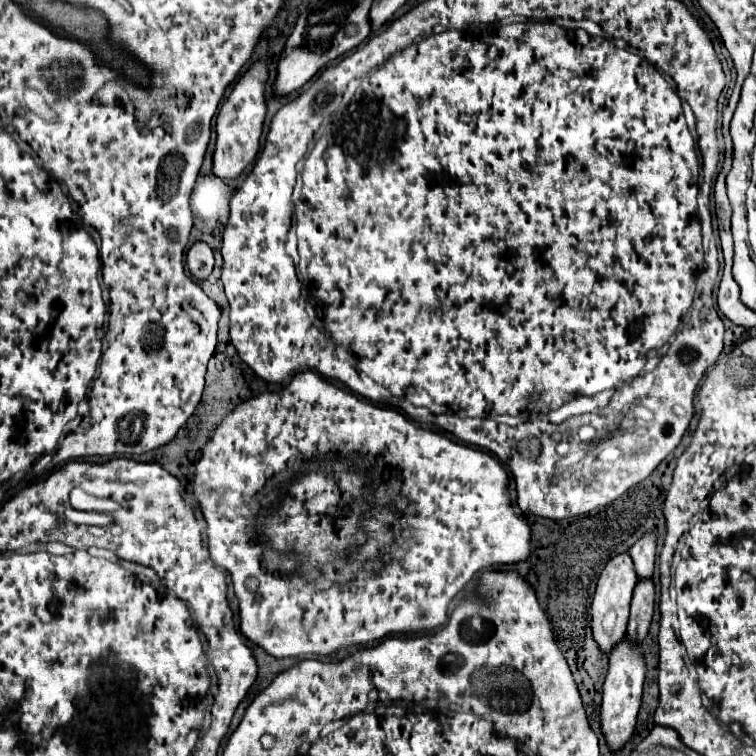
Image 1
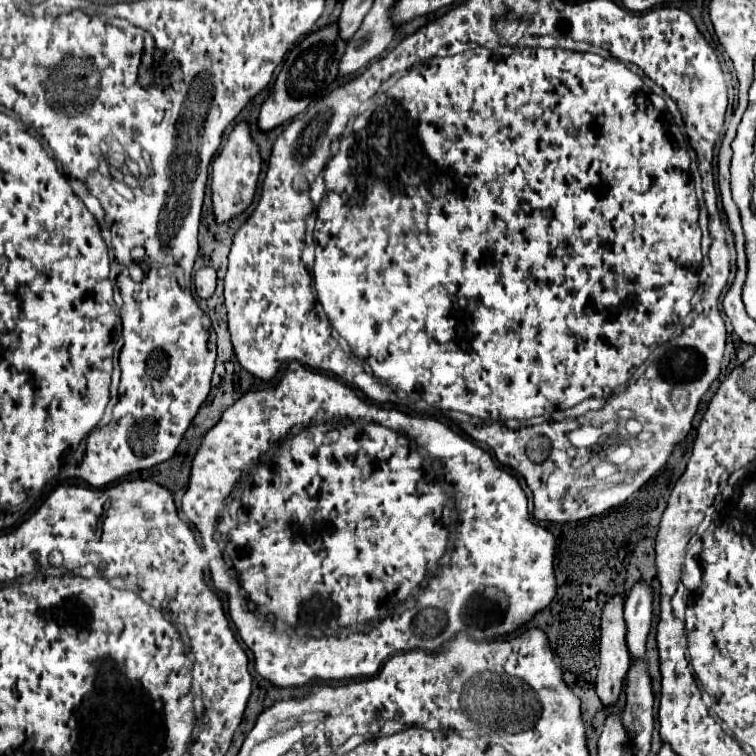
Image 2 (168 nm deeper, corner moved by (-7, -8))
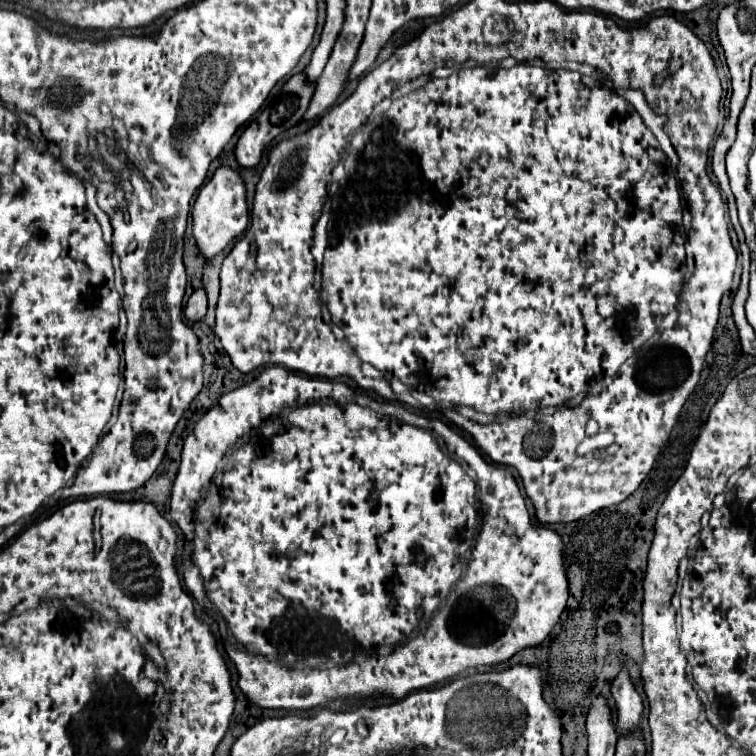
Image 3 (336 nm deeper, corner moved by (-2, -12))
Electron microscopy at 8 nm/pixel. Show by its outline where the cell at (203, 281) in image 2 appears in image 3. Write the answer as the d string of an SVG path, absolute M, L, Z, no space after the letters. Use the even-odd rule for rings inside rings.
M199 288L199 290L195 290L195 292L189 296L187 306L185 306L185 316L187 316L189 320L197 322L197 320L201 320L201 318L205 316L205 312L207 312L207 294L205 294L203 288Z

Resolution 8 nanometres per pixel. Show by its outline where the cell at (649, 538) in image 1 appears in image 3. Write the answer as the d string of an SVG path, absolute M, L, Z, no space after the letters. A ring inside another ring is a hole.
M623 666L621 672L617 674L617 678L613 680L611 686L613 698L615 698L615 708L619 712L619 720L617 720L617 732L625 734L631 728L635 728L641 720L641 712L643 712L643 702L639 692L635 690L635 684L629 676L629 668Z

